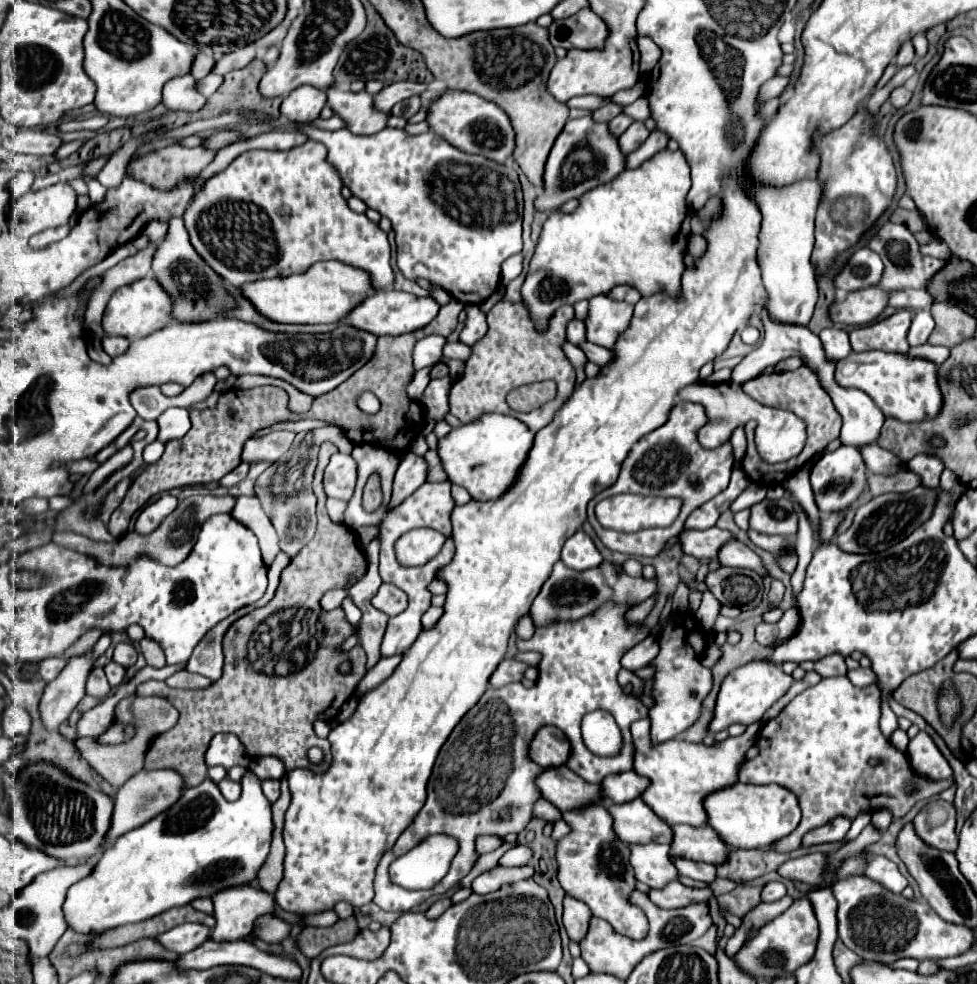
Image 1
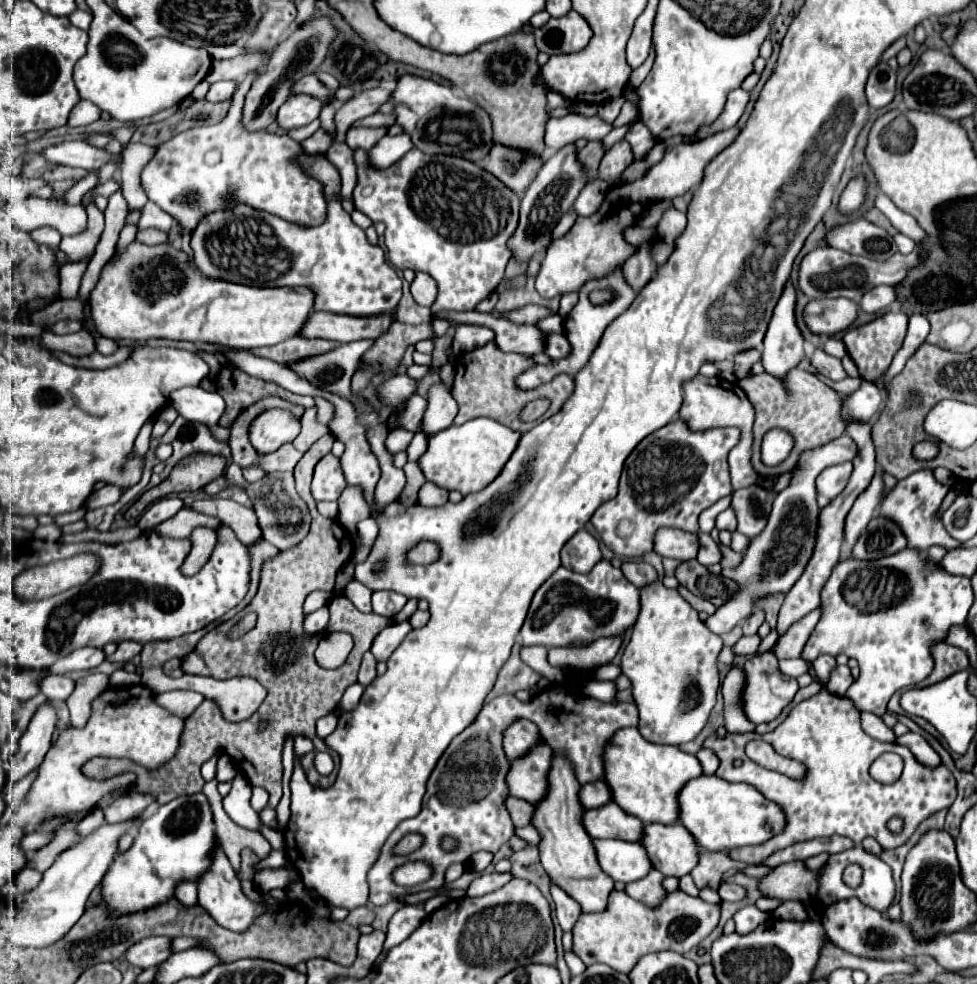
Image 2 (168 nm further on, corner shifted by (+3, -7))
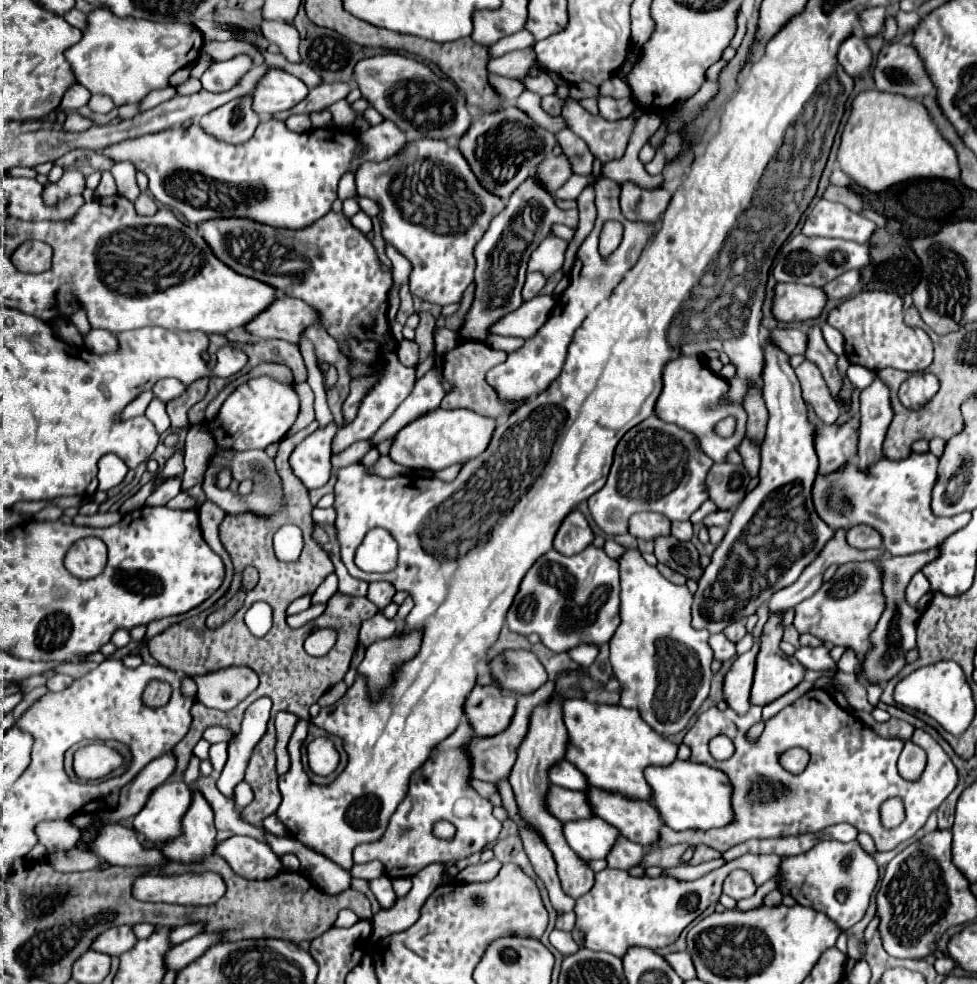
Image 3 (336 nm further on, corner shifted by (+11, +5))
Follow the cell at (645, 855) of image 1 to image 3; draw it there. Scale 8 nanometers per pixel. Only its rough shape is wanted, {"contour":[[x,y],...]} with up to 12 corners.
{"contour":[[599,818],[565,822],[567,844],[583,860],[607,858],[619,830]]}

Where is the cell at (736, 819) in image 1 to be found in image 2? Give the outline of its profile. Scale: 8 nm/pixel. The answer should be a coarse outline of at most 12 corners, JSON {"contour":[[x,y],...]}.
{"contour":[[697,776],[679,822],[705,850],[761,844],[783,814],[751,784]]}

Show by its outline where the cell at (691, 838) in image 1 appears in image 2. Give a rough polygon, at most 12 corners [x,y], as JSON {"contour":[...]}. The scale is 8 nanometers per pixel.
{"contour":[[681,822],[645,824],[639,844],[663,876],[681,878],[699,862]]}

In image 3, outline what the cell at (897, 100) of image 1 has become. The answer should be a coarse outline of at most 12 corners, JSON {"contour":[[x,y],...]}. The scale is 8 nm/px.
{"contour":[[849,36],[839,64],[853,78],[871,72],[875,58],[863,36]]}

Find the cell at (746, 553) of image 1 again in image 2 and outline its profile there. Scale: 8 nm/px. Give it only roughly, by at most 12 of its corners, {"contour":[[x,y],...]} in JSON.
{"contour":[[699,532],[697,560],[703,566],[721,560],[719,544]]}

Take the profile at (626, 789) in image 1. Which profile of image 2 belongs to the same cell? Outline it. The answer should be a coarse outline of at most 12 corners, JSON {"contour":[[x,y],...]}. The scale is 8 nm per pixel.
{"contour":[[603,780],[583,784],[579,802],[583,808],[603,806],[611,800]]}

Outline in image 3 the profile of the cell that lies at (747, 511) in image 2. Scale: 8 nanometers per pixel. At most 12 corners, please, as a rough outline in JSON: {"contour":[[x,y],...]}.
{"contour":[[715,464],[707,476],[709,498],[735,510],[751,476],[737,464]]}

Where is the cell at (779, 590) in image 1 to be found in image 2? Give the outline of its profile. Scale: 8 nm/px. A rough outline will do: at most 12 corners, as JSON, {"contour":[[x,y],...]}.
{"contour":[[755,610],[743,622],[743,636],[757,634],[765,620],[763,610]]}

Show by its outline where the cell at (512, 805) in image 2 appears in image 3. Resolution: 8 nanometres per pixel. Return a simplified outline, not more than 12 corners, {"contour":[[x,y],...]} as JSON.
{"contour":[[473,780],[483,798],[489,798],[493,806],[503,806],[495,784]]}

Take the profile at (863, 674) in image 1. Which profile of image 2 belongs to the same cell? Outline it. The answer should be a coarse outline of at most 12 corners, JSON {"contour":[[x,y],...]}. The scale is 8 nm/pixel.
{"contour":[[849,666],[831,670],[827,690],[843,696],[851,684]]}

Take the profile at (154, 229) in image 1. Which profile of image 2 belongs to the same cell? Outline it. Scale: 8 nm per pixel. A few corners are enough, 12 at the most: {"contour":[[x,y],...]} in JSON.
{"contour":[[147,202],[139,228],[169,230],[173,226],[157,204]]}

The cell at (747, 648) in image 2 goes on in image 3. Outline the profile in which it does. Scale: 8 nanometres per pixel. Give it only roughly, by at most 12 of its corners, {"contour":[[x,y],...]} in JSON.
{"contour":[[713,634],[709,644],[715,658],[725,662],[735,656],[735,644],[727,636]]}

